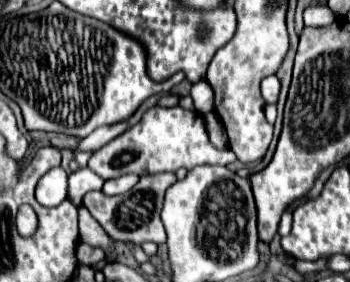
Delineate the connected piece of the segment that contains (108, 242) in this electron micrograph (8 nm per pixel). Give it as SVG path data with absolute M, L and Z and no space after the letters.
M80 207L80 241L92 245L92 247L100 247L106 251L108 261L116 261L114 255L110 255L110 247L112 247L112 239L108 237L108 233L104 233L104 229L98 225L98 221L94 221L94 217L88 213L86 207Z

